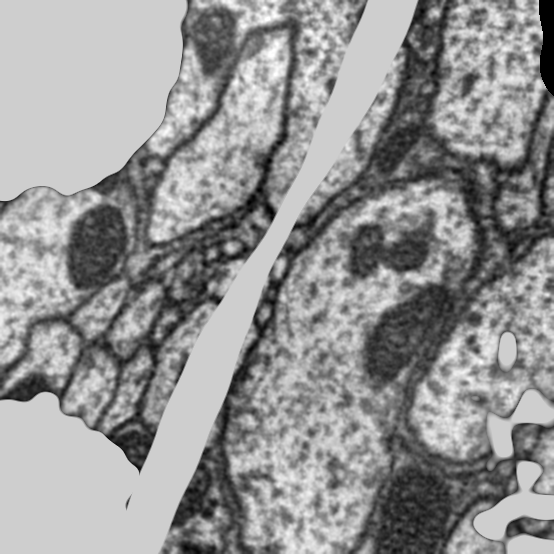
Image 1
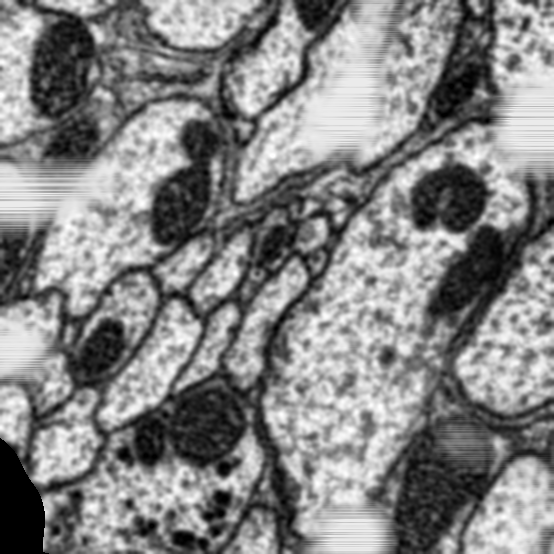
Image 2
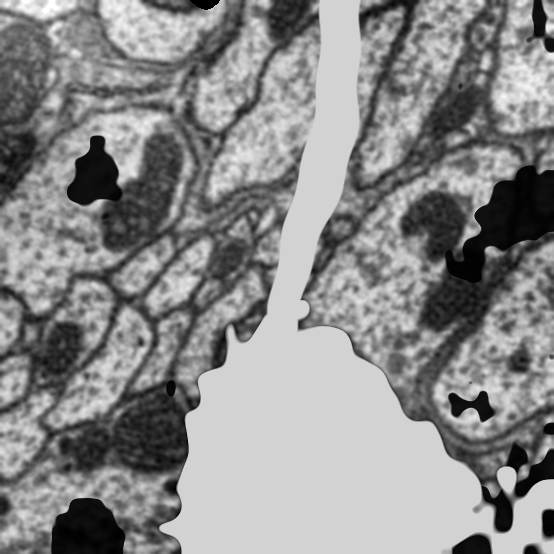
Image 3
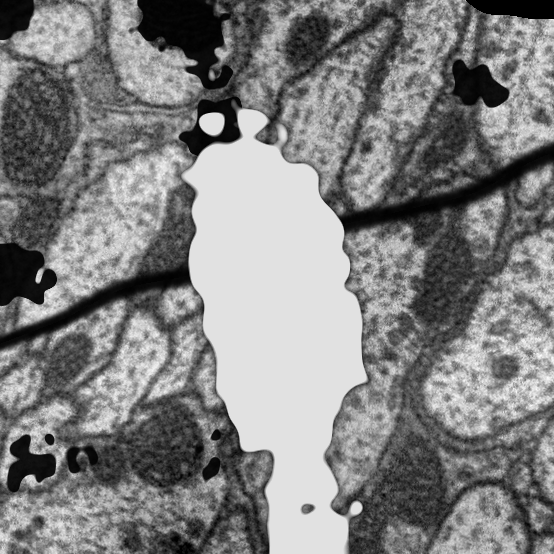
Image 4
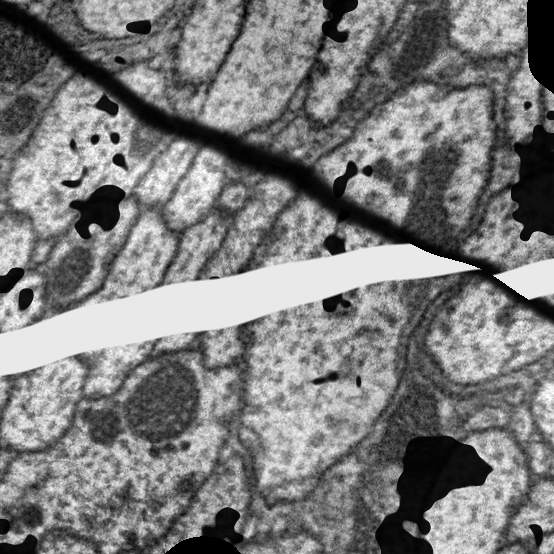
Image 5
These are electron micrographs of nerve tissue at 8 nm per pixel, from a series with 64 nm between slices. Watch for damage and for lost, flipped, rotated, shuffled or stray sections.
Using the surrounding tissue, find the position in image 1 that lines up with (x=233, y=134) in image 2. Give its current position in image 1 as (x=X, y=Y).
(x=150, y=168)

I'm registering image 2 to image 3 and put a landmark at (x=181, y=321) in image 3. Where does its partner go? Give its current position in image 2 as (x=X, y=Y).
(x=238, y=303)

